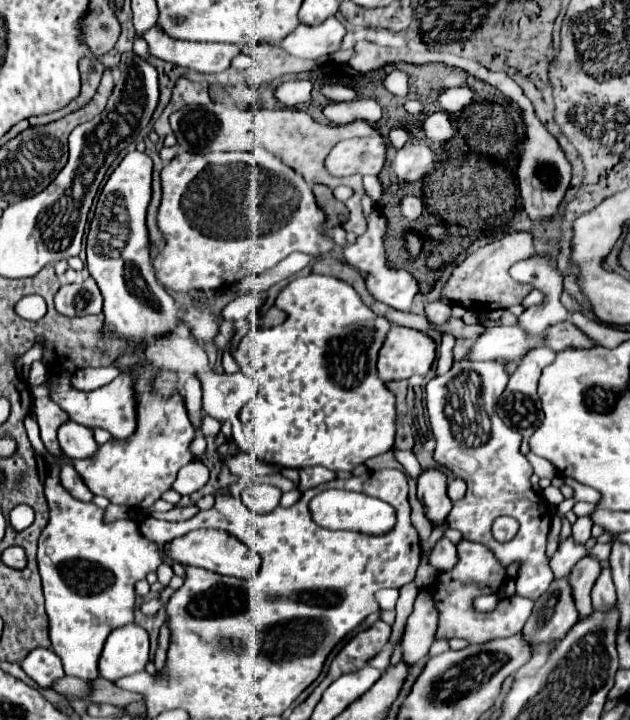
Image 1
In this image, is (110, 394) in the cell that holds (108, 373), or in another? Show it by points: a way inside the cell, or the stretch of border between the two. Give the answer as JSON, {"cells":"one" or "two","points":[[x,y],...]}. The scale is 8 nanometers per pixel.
{"cells":"two","points":[[71,375],[71,385],[75,389],[91,392],[108,385],[124,372]]}

